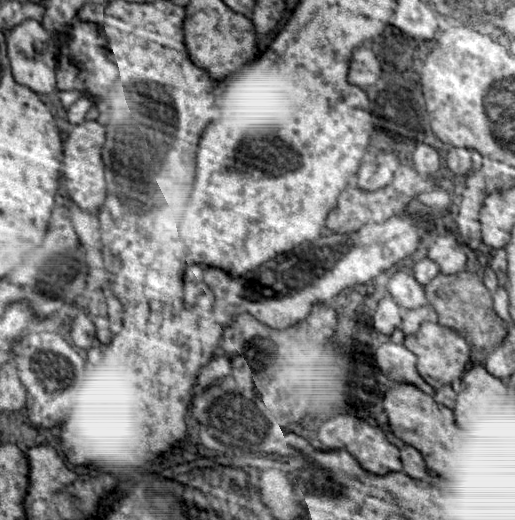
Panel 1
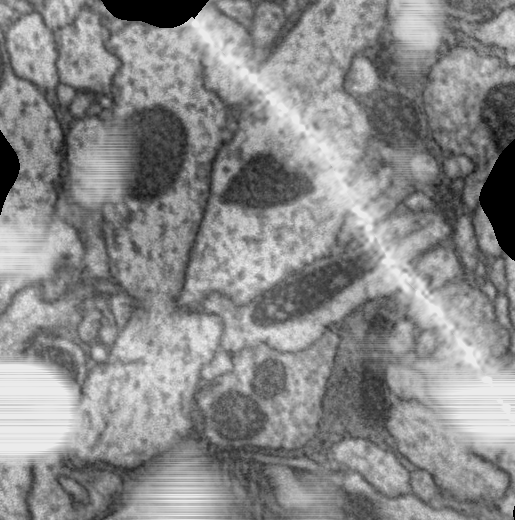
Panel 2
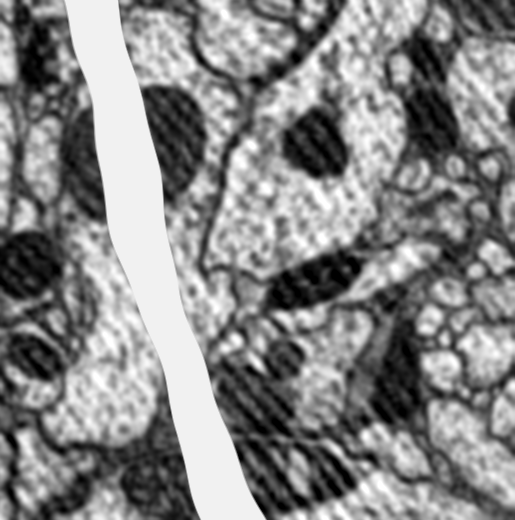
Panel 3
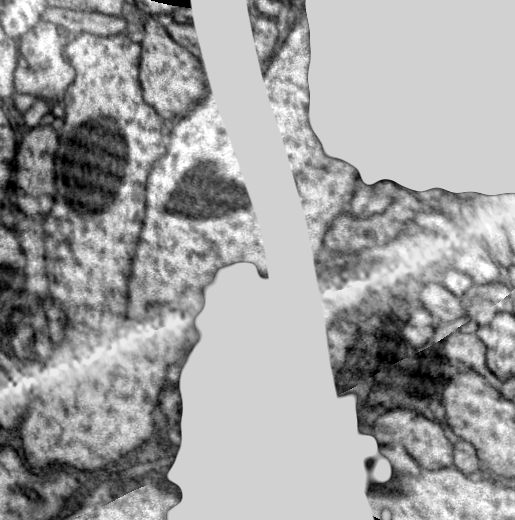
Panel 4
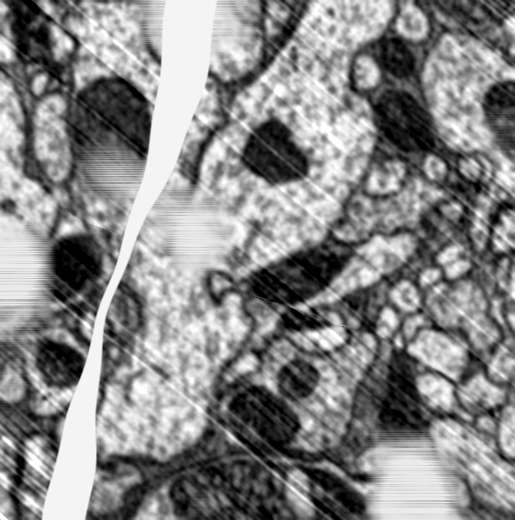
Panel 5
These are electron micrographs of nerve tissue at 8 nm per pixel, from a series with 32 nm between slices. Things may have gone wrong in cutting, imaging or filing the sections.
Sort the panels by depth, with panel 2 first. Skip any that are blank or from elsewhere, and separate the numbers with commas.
2, 4, 1, 5, 3

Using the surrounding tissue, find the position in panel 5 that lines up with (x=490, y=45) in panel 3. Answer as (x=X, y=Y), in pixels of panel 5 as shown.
(x=464, y=41)

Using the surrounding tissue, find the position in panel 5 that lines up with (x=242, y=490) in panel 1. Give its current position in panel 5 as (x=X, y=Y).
(x=266, y=489)

